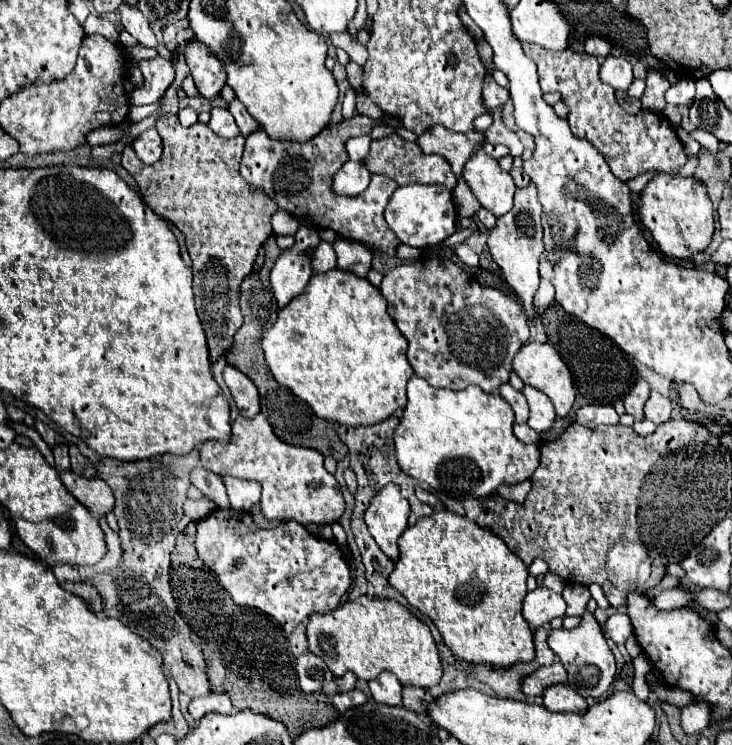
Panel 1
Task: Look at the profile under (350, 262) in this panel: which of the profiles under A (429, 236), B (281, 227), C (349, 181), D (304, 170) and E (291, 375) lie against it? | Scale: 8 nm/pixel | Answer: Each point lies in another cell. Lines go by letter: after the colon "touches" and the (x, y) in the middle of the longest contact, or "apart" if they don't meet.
A: apart
B: apart
C: apart
D: touches (358, 242)
E: touches (350, 272)

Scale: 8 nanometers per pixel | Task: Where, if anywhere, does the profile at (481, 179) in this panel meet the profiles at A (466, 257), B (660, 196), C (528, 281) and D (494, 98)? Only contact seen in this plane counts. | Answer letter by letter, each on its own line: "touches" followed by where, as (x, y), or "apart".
A: apart
B: apart
C: touches (513, 204)
D: apart

